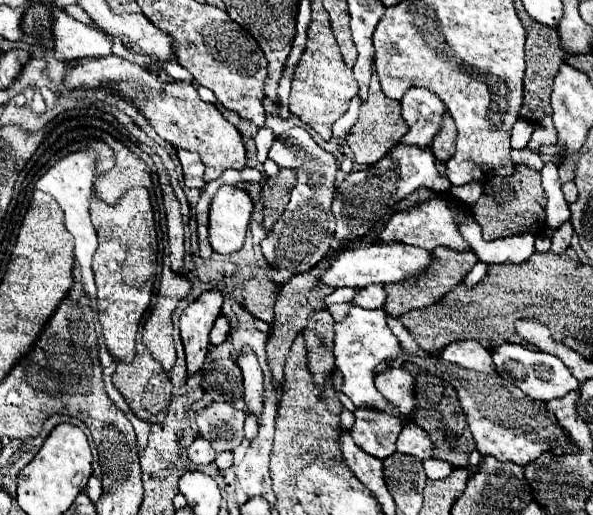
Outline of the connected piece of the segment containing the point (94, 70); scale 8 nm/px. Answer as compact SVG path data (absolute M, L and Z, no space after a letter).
M114 55L82 61L74 69L70 69L64 79L70 89L78 85L106 87L110 93L122 93L126 99L132 99L150 119L152 127L162 139L170 141L174 147L196 151L202 157L202 163L206 165L206 181L218 179L218 175L226 169L244 167L242 135L232 123L222 117L214 103L204 103L198 97L198 91L192 87L192 83L158 83L156 77L144 67Z

